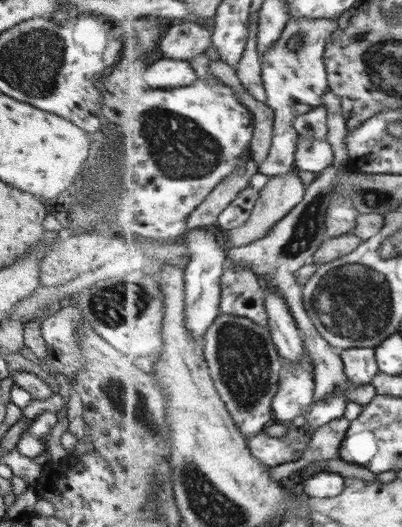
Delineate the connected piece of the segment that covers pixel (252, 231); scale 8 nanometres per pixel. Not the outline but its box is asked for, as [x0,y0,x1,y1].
[227,171,305,249]

